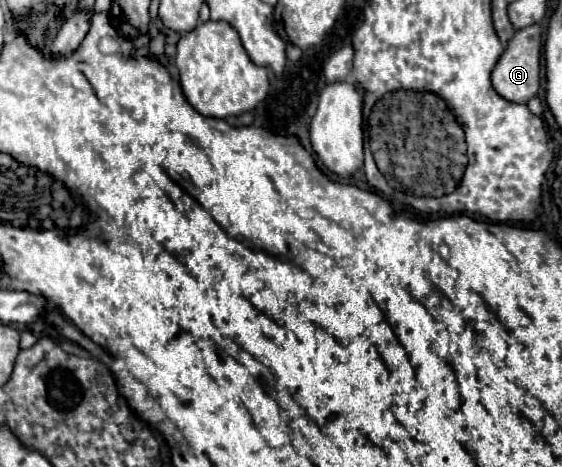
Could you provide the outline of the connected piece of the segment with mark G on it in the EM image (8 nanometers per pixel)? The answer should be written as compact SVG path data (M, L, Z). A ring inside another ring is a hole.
M531 24L523 30L517 30L515 36L509 40L505 52L501 54L497 66L493 68L491 74L493 88L509 102L527 104L539 90L539 70L541 70L539 56L541 56L541 26Z

